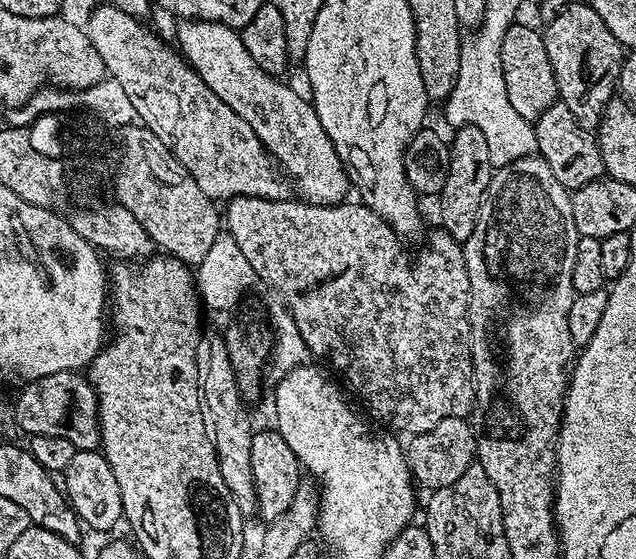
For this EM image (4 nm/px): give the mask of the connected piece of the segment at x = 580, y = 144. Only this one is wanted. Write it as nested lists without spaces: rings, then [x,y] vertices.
[[[556,101],[550,104],[548,109],[535,120],[535,128],[540,158],[547,161],[559,185],[563,185],[570,192],[575,192],[583,185],[605,175],[605,166],[603,157],[599,153],[596,134],[583,129],[579,121],[575,121],[575,116],[572,115],[571,109],[567,109],[565,103]]]

